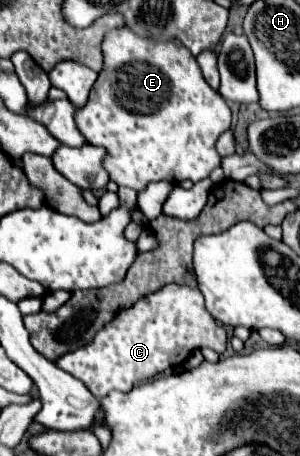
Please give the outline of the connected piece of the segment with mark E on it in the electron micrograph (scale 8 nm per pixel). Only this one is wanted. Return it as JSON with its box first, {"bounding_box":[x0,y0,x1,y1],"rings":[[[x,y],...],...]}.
{"bounding_box":[76,27,230,191],"rings":[[[124,27],[108,33],[102,49],[104,69],[92,87],[88,105],[76,111],[76,125],[90,145],[108,149],[104,167],[108,169],[110,179],[122,187],[140,191],[150,181],[180,183],[190,179],[192,183],[198,183],[220,167],[222,157],[216,151],[216,141],[230,129],[230,107],[224,97],[206,83],[196,57],[190,55],[178,41],[146,41],[128,33]]]}

